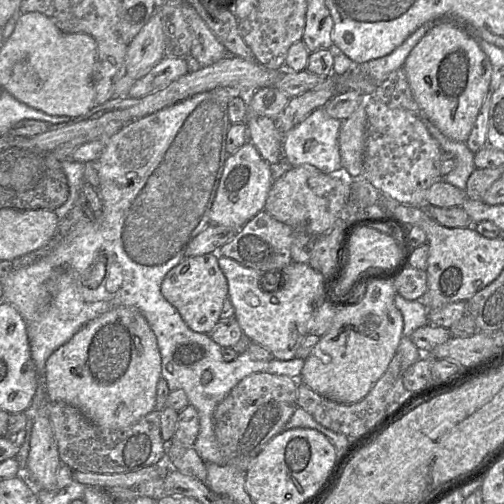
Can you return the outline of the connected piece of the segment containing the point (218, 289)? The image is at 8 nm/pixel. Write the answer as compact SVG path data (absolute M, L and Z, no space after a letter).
M218 251L185 257L167 272L161 292L191 330L209 334L219 322L223 302L228 297L228 283L218 264Z

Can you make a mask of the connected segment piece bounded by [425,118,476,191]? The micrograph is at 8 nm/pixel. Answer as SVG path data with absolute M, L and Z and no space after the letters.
M425 118L426 127L430 135L437 140L443 152L450 152L456 158L456 167L448 173L444 180L465 191L467 180L476 169L474 155L465 142L454 141L445 136L433 123Z

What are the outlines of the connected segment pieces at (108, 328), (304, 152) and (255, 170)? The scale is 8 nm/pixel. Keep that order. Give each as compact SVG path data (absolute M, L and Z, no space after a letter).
M117 306L87 322L46 361L49 402L63 401L74 406L90 421L108 429L128 427L154 410L161 377L157 338L144 315L131 306Z
M324 107L315 109L301 123L284 135L284 159L291 166L310 164L326 174L343 173L344 168L341 165L338 142L341 123L342 121L329 116Z
M247 141L225 161L211 207L209 224L242 228L246 222L264 210L273 182L271 165L262 158L255 145Z

